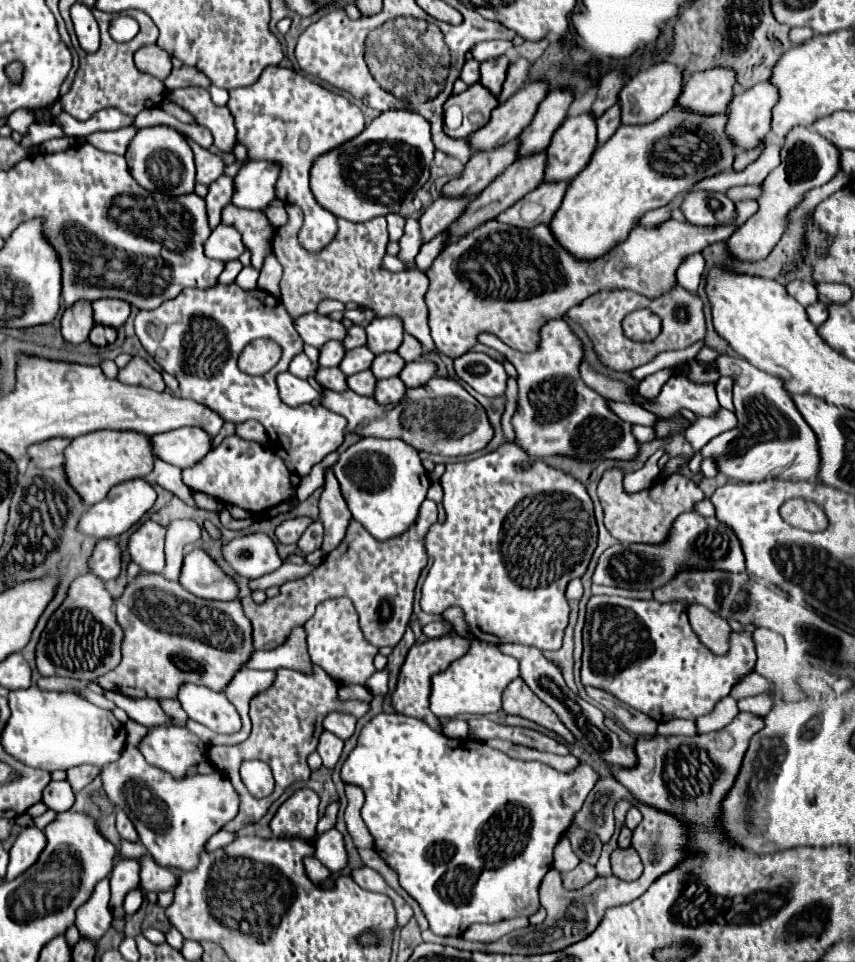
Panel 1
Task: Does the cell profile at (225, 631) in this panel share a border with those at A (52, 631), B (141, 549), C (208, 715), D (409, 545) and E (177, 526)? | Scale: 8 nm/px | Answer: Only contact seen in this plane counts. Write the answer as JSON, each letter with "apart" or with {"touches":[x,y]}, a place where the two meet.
{"A":{"touches":[110,669]},"B":{"touches":[151,572]},"C":{"touches":[197,683]},"D":{"touches":[249,622]},"E":{"touches":[168,578]}}

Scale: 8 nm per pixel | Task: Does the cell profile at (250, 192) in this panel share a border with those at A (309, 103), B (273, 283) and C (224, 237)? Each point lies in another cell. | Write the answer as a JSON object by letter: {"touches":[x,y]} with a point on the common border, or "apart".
{"A":{"touches":[278,173]},"B":"apart","C":"apart"}

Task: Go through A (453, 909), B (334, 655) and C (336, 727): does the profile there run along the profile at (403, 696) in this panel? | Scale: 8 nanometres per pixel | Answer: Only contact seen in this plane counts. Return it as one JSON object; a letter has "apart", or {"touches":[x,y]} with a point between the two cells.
{"A":{"touches":[422,720]},"B":"apart","C":"apart"}

